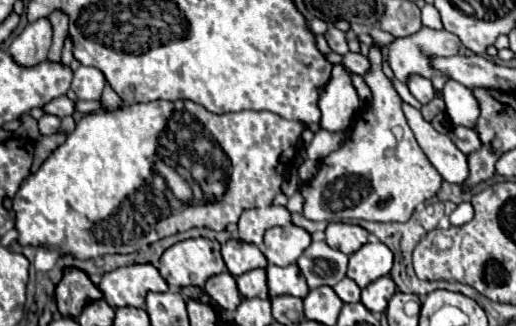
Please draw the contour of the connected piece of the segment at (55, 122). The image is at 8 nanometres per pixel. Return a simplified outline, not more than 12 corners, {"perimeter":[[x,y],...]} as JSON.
{"perimeter":[[43,115],[39,119],[41,135],[57,133],[61,117]]}

